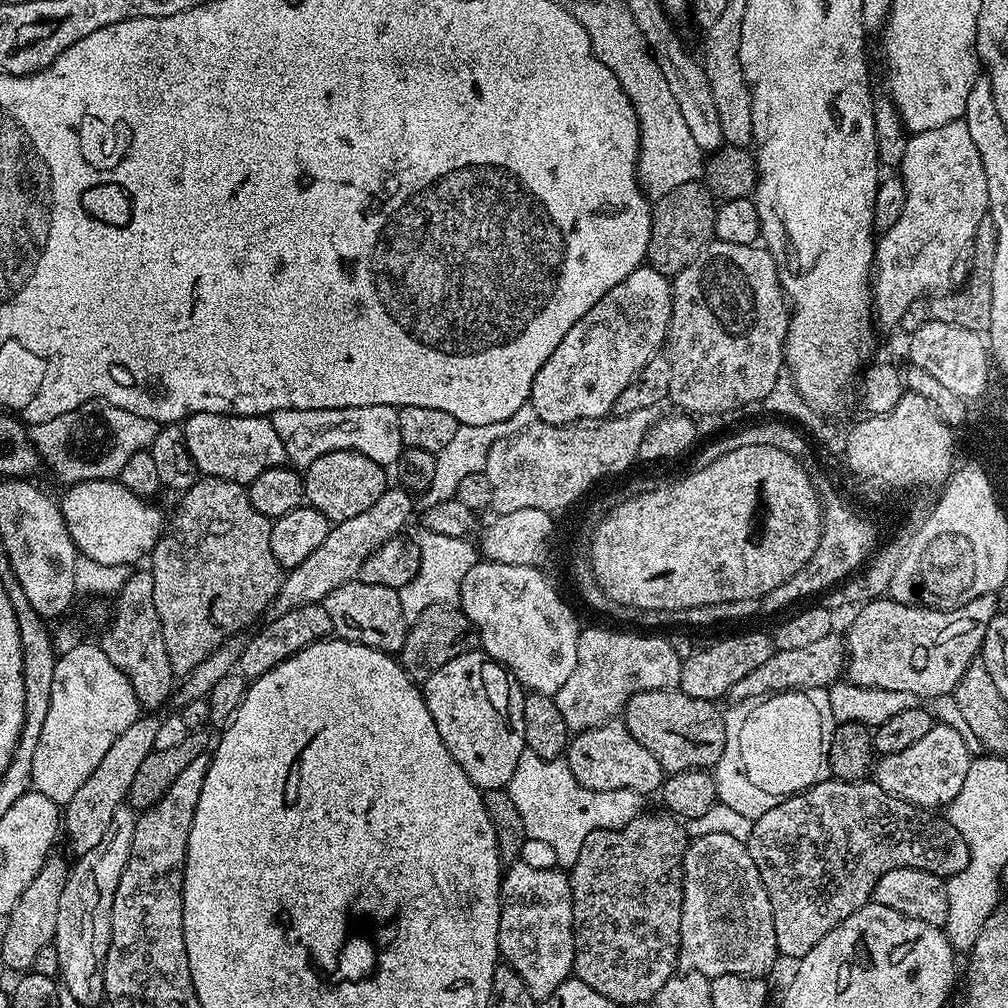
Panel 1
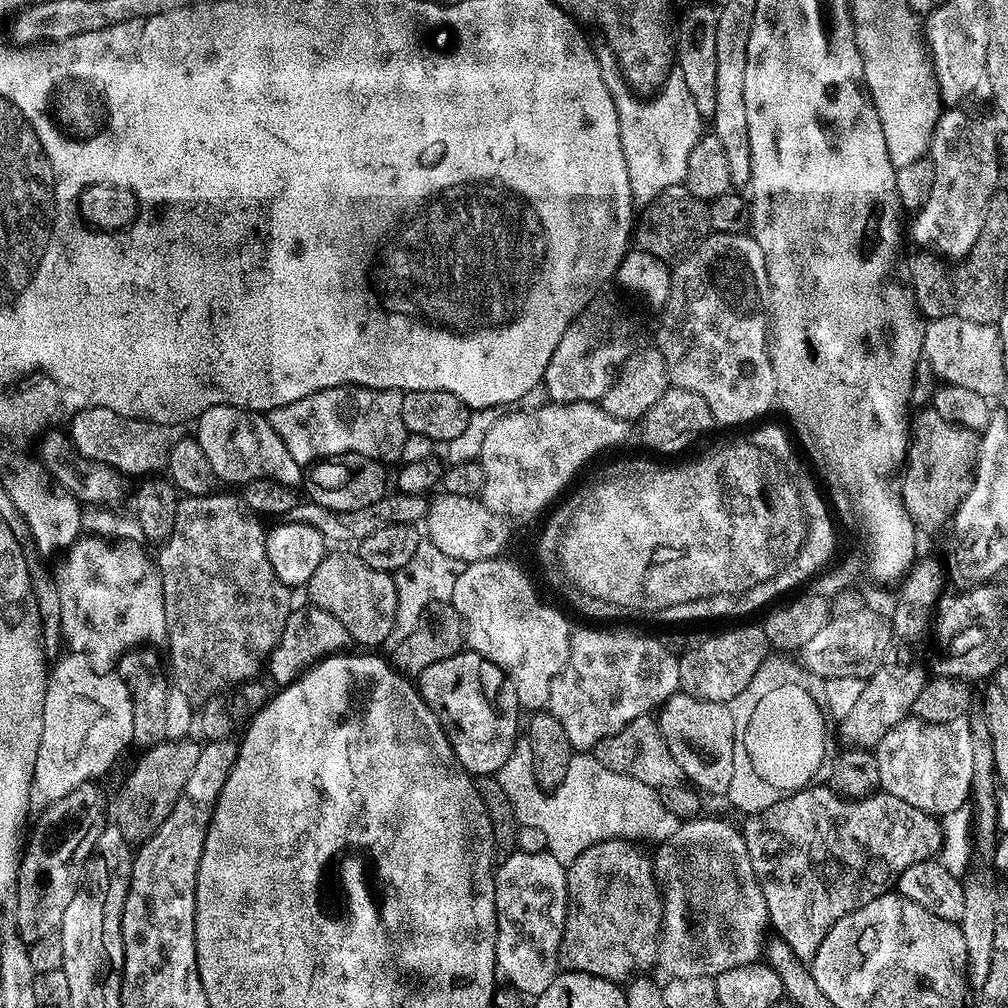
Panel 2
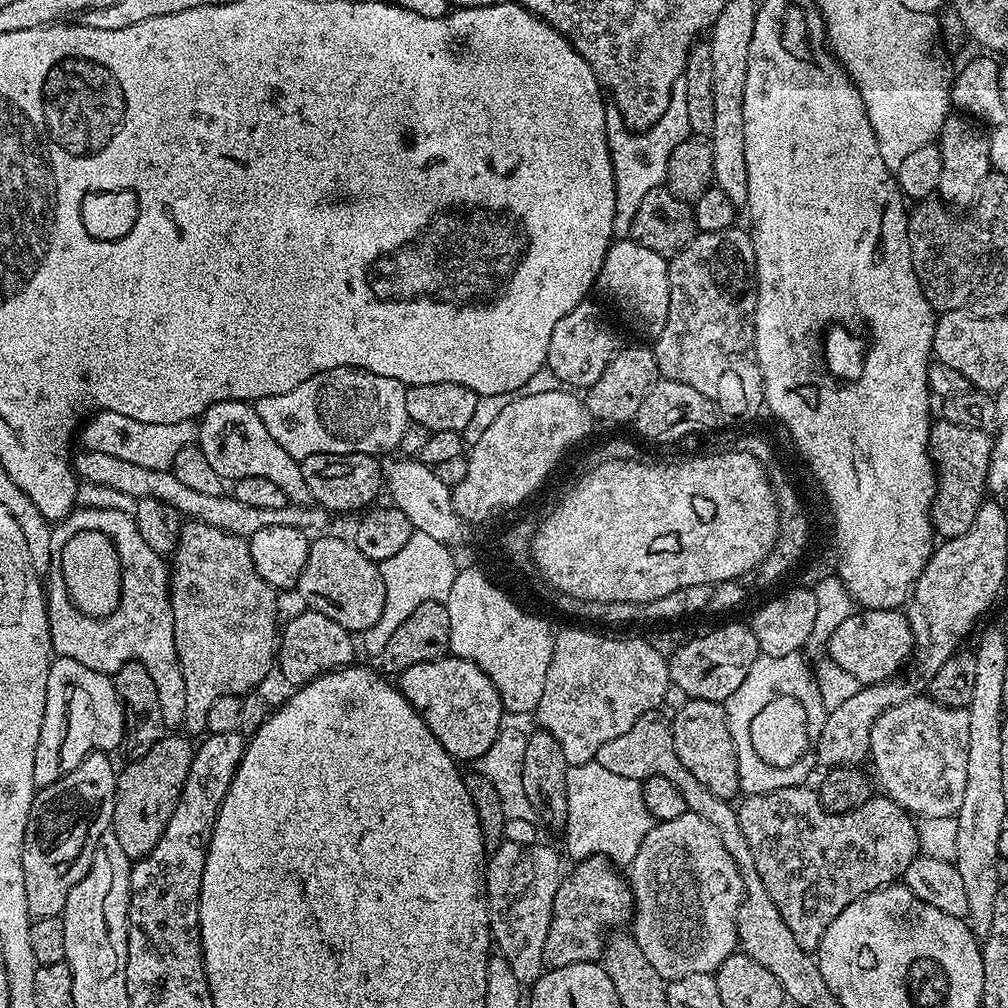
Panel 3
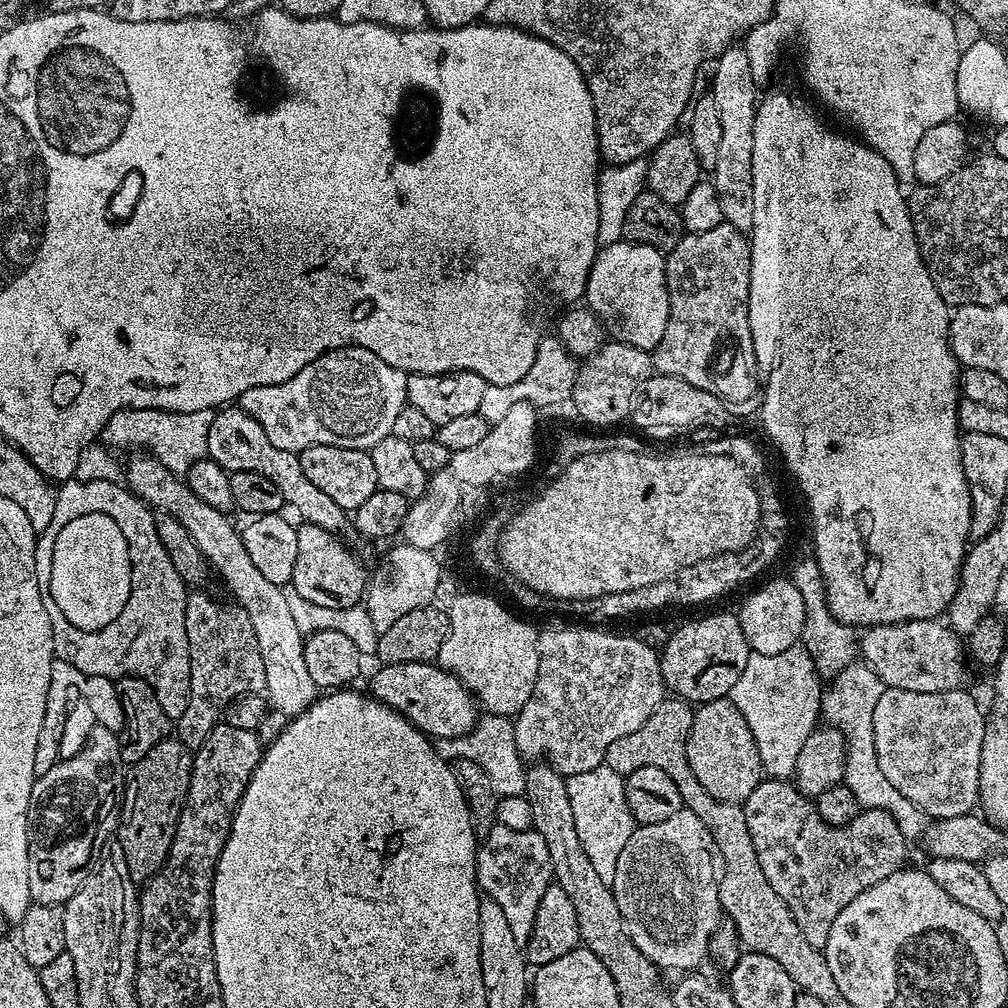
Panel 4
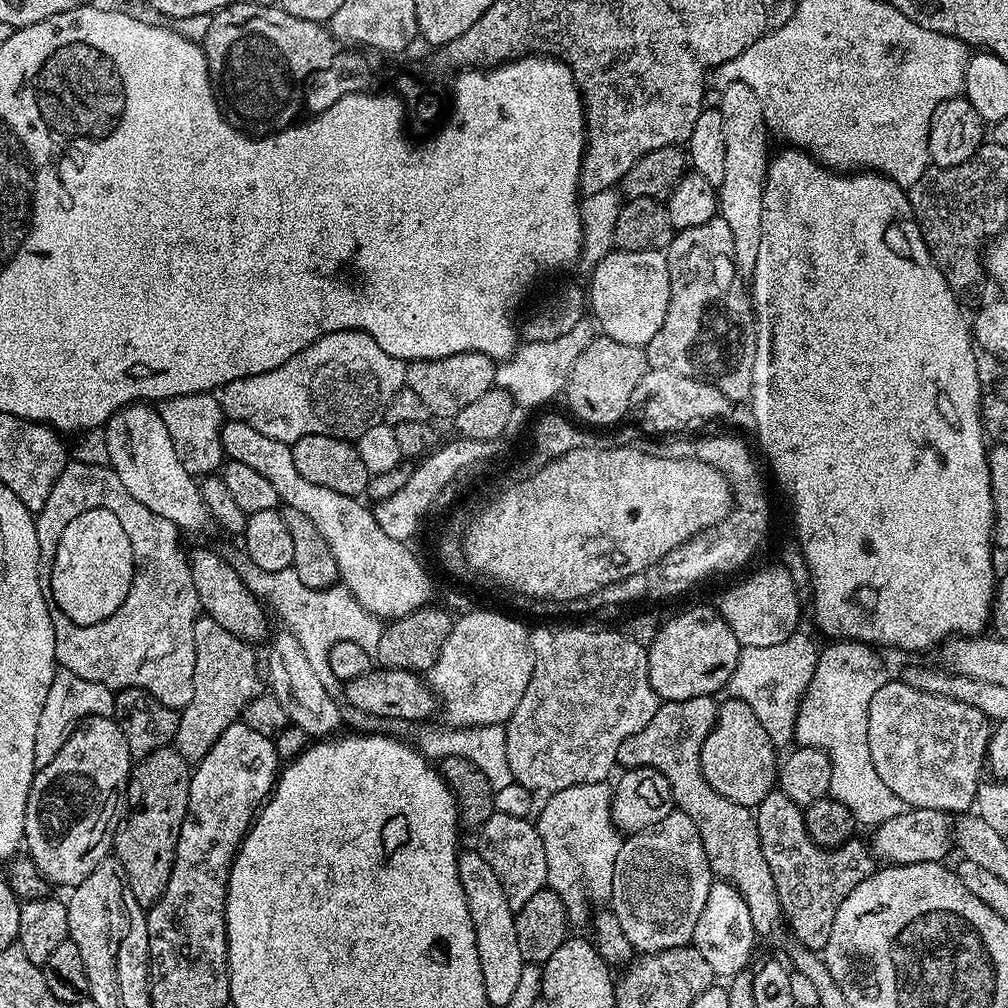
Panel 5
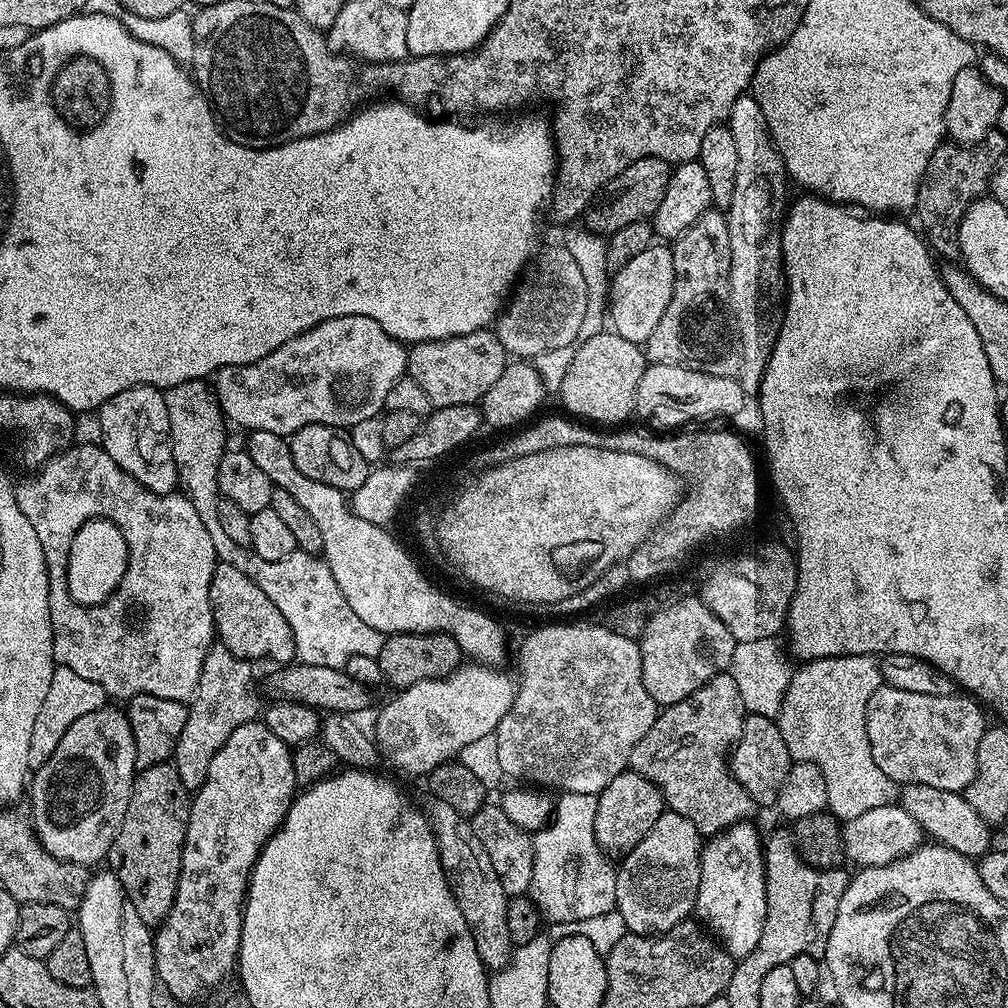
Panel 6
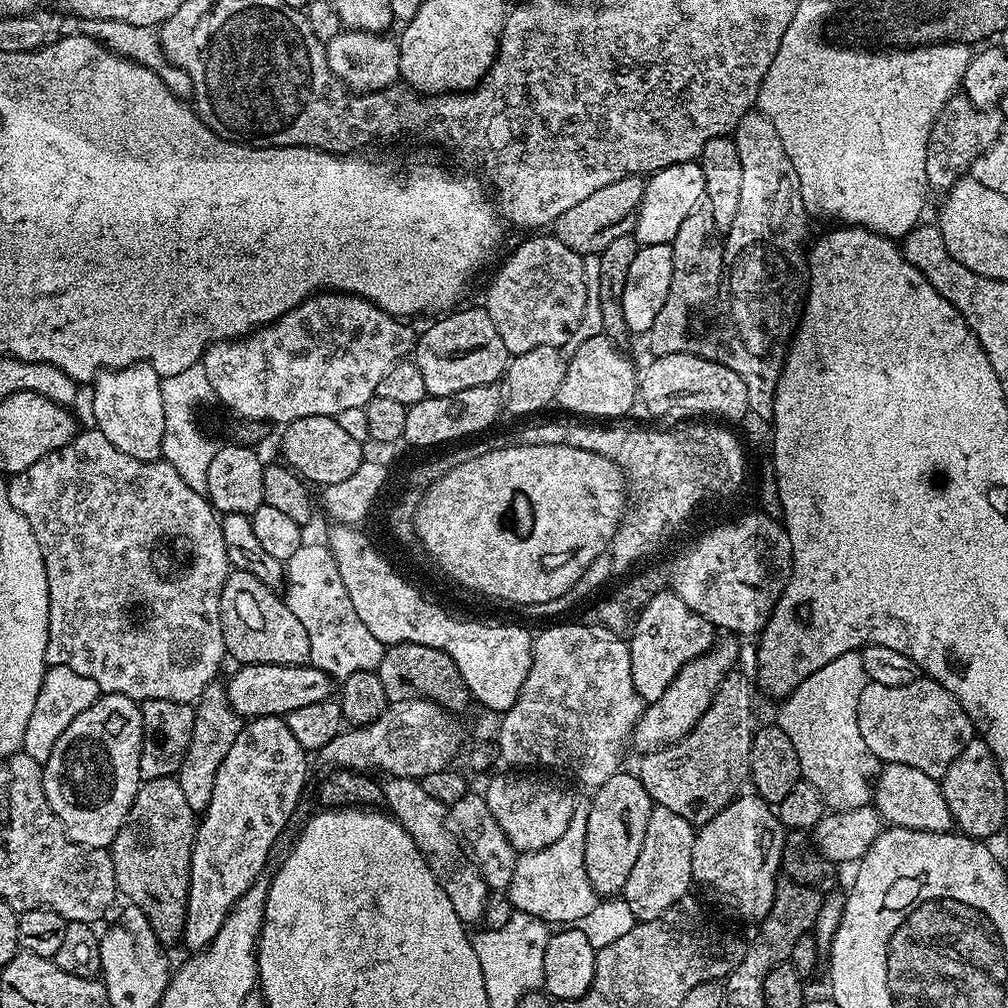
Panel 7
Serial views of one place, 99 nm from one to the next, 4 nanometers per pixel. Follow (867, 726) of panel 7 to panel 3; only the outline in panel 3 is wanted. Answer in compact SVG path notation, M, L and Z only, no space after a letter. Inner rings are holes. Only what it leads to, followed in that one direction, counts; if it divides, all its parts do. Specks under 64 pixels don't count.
M917 694L893 708L887 708L873 724L870 734L870 763L876 767L875 779L894 802L917 817L955 817L966 793L967 748L970 742L969 709L947 708L924 694Z

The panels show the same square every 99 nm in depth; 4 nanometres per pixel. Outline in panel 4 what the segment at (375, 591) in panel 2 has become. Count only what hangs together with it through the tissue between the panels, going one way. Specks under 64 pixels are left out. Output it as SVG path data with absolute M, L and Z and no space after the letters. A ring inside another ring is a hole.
M307 522L301 523L296 533L298 558L294 561L290 587L315 605L338 608L359 605L365 599L370 580L369 577L364 577L364 568L360 565L359 558L340 541L341 537L322 526Z

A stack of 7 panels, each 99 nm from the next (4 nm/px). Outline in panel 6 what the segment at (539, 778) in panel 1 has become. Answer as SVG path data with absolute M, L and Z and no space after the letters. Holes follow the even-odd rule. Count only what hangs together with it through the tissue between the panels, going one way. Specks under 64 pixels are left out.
M566 792L559 799L555 801L551 820L532 836L534 872L528 896L547 921L572 924L615 909L616 868L603 849L598 848L596 840L588 840L588 836L594 836L596 796Z

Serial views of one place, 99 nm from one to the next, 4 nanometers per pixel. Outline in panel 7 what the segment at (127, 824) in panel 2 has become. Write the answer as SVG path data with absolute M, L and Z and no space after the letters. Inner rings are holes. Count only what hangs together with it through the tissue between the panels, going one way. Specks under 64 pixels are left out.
M167 776L166 778L154 778L153 780L145 780L141 783L138 794L134 798L134 802L130 806L130 814L126 814L126 822L118 830L118 834L112 839L110 855L114 862L114 878L116 879L117 889L122 890L122 896L128 899L135 907L142 910L142 914L146 914L146 918L150 922L150 926L154 930L154 934L160 939L161 945L168 944L179 945L184 939L184 923L186 922L186 910L188 909L188 891L190 890L190 858L192 857L192 847L194 846L194 838L196 837L196 825L198 823L197 813L190 810L189 804L186 803L186 797L182 794L182 786L179 779Z

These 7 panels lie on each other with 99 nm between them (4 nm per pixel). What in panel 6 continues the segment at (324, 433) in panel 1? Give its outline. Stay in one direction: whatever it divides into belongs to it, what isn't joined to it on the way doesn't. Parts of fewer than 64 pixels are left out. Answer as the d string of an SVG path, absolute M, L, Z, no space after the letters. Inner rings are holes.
M361 316L330 318L310 330L306 330L300 336L290 338L290 342L286 342L278 350L266 354L266 358L262 358L258 362L247 364L246 366L221 368L214 376L214 381L216 380L214 391L216 400L220 404L220 409L229 421L232 419L234 423L241 424L244 430L251 430L253 432L270 430L270 434L278 434L285 438L291 438L295 432L302 430L302 426L321 424L322 426L330 426L331 428L350 430L358 422L366 422L366 418L379 417L385 411L386 394L390 394L390 389L394 386L394 382L405 379L407 366L408 348L401 344L399 340L394 339L390 334L386 334L386 330L382 330L382 326L378 322L374 322L374 318L362 318Z

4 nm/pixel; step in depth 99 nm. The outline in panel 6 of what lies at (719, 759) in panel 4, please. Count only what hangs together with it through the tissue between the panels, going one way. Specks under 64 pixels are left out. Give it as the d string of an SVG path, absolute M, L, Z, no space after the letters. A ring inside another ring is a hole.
M745 715L740 737L732 745L730 753L730 771L732 777L750 794L758 806L775 805L786 774L794 761L786 748L785 739L779 733L777 721L771 716Z

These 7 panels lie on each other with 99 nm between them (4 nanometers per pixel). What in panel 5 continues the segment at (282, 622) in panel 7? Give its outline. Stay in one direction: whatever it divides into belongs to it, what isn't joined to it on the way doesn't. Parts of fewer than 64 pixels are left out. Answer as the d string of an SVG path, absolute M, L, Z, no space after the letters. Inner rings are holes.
M200 548L196 553L191 553L190 563L194 590L198 590L203 615L214 618L222 630L230 630L230 634L249 642L257 642L264 635L269 635L268 616L260 609L261 601L243 584L231 562L224 561L218 553L208 548Z

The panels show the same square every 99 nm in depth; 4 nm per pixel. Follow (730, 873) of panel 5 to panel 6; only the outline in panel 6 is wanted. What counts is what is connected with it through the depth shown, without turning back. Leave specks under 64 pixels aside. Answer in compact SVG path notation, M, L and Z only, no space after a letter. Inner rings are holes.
M731 671L719 672L717 676L710 678L710 682L706 682L706 686L702 686L698 690L694 690L694 694L682 698L682 702L667 705L667 707L659 713L653 725L650 726L650 730L639 739L638 744L634 746L634 750L630 753L628 768L633 772L642 774L642 778L654 782L654 786L658 786L658 790L664 796L665 805L667 805L671 811L682 814L682 818L690 818L690 822L694 822L694 826L700 831L701 837L711 838L719 835L720 832L724 832L727 828L735 824L751 821L753 819L753 817L751 817L752 811L757 811L758 805L750 798L750 794L746 794L746 790L743 786L732 777L730 771L730 753L732 751L732 745L735 744L736 740L740 737L745 715L746 709L742 698L738 694L738 686L734 686L734 678L732 677Z

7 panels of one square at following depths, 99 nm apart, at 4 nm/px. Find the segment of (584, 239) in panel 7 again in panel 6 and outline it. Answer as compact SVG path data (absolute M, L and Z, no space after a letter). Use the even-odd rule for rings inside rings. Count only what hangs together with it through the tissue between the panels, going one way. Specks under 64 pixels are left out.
M642 158L634 162L634 166L626 166L618 178L607 184L598 199L584 213L583 223L592 232L611 234L622 230L622 226L630 226L630 222L648 220L662 206L662 198L666 194L666 186L670 186L673 165L662 158Z

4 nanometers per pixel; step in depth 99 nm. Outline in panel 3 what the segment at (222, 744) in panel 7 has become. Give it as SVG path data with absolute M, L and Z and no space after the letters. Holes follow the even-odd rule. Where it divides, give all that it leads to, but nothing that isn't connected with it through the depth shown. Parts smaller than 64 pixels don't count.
M189 519L181 523L180 540L170 560L170 595L174 614L174 646L178 650L182 682L186 682L186 718L182 728L188 734L203 733L207 729L207 714L218 698L222 695L243 697L259 689L259 684L274 672L274 661L278 656L278 592L256 573L245 537Z

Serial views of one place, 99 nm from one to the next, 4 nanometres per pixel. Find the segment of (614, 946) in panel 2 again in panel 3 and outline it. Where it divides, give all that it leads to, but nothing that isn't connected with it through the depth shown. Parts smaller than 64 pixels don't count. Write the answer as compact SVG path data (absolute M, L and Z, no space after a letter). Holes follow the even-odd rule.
M587 856L581 859L577 863L576 869L572 873L565 875L561 879L560 885L558 886L558 894L554 894L554 906L552 907L552 917L550 918L550 934L546 934L546 950L542 950L542 958L544 959L545 969L549 968L561 968L562 966L574 966L578 962L596 962L601 959L604 955L604 941L609 935L610 930L620 930L625 927L631 921L634 915L634 905L632 902L632 892L628 888L627 879L623 875L620 876L615 867L610 863L606 856Z

